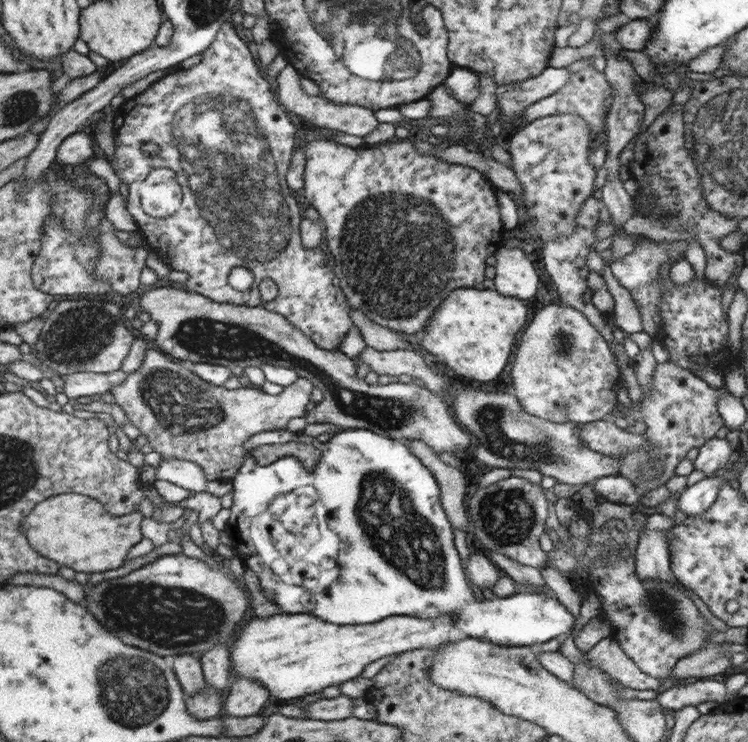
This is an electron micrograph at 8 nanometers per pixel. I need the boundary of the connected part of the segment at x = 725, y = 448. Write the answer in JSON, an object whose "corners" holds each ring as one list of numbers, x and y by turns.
{"corners":[[713,436,711,440,706,440,701,445,701,448,698,448,698,455,692,461,693,468,695,470,701,470,701,472,704,472,704,475,709,479,711,477,716,477,715,472,717,472,717,470,725,470,725,468,729,468,732,458,731,451,732,450,725,439,718,439]]}

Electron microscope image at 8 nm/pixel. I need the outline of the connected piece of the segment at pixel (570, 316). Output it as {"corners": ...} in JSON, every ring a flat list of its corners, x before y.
{"corners":[[549,304,535,312,517,344,511,380,523,410,554,423,589,423,606,419,619,388,619,370,612,352,583,313,567,304]]}

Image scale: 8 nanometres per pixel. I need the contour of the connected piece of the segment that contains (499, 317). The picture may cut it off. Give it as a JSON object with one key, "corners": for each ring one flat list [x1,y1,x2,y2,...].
{"corners":[[481,287,461,288,457,292,449,292,449,300,445,300,441,308,437,308,437,316,433,316,433,320,429,320,428,326,425,327,421,346,429,354,435,356,437,363,449,366,455,374,473,378,479,382,489,382,501,374,507,362,507,356,511,352,513,338,521,330,525,316,527,312,525,312,523,302,513,296,501,296,495,290,486,290]]}

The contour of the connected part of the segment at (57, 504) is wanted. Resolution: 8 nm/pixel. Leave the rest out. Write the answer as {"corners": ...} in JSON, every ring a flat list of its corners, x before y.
{"corners":[[81,493,52,496,41,502,25,519,32,547,44,557,57,560,75,572,107,572,121,568,135,544,143,540,141,534,143,515,140,512,115,516,105,504]]}

